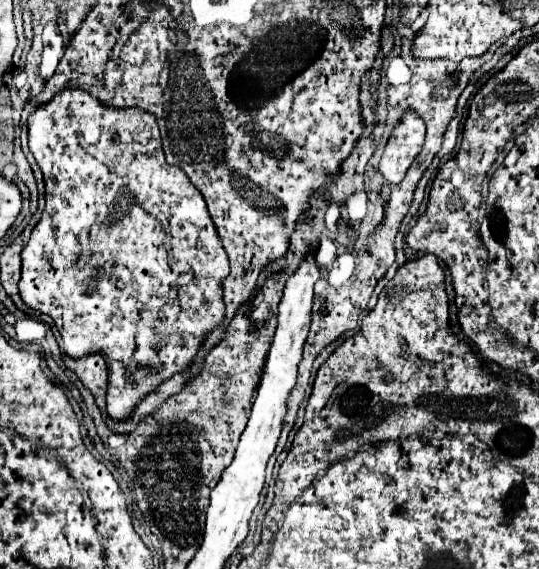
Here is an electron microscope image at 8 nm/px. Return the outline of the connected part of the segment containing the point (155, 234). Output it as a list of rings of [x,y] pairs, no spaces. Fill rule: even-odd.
[[[63,88],[59,90],[47,104],[39,104],[37,110],[29,116],[29,150],[35,156],[47,190],[47,204],[41,220],[31,232],[27,246],[21,252],[23,268],[19,280],[19,294],[27,308],[43,312],[55,320],[55,326],[63,338],[63,348],[69,358],[85,358],[89,354],[101,354],[109,364],[119,362],[127,380],[131,380],[131,388],[123,388],[121,392],[107,392],[107,414],[113,420],[129,420],[133,410],[147,398],[151,392],[161,386],[161,382],[173,378],[179,372],[187,372],[199,348],[203,346],[207,334],[225,322],[225,300],[223,300],[223,280],[229,272],[229,260],[223,250],[220,238],[217,238],[213,220],[207,212],[205,200],[201,192],[187,180],[187,176],[165,162],[163,144],[159,136],[159,126],[151,112],[143,112],[141,108],[115,108],[107,104],[99,104],[89,92],[81,88]]]

